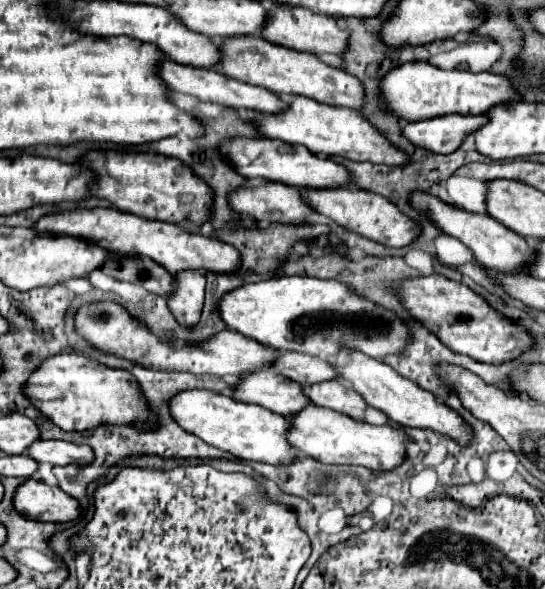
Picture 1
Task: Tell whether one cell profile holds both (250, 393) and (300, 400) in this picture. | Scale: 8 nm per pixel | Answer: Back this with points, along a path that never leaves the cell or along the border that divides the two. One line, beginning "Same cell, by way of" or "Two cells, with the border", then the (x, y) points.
Same cell, by way of (277, 399)

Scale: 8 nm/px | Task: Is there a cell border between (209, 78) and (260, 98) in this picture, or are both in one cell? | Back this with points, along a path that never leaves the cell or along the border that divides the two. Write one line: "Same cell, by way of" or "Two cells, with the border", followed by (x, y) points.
Same cell, by way of (242, 102)

